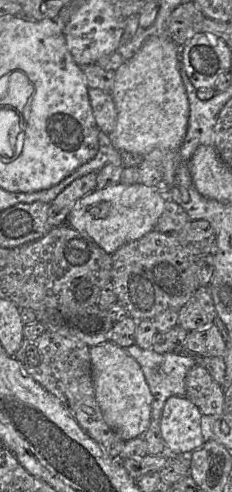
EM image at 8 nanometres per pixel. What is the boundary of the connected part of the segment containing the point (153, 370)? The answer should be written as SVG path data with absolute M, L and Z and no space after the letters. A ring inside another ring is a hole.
M136 344L124 349L141 367L153 396L151 418L159 421L169 397L186 396L185 377L196 365L195 356L187 352L159 354Z

